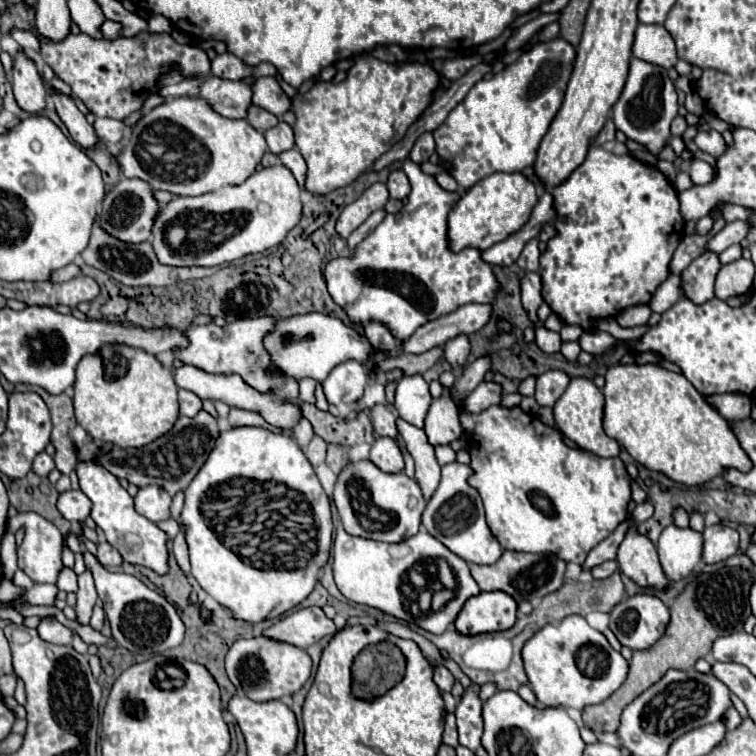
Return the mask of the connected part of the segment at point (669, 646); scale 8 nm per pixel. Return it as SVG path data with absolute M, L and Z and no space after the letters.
M722 565L714 571L700 573L692 581L686 583L684 591L676 597L670 607L670 623L664 637L648 651L634 651L630 659L630 673L622 687L612 693L606 701L598 705L590 705L584 709L584 723L592 731L616 731L620 725L620 713L626 705L630 705L640 693L652 687L668 669L692 669L694 663L710 653L714 639L720 635L736 633L744 629L746 619L750 617L750 589L754 583L754 573L744 567Z

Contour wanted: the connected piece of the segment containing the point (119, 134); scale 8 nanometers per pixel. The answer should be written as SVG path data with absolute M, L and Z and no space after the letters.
M98 117L94 121L94 129L96 129L96 135L106 143L118 143L124 139L124 121Z

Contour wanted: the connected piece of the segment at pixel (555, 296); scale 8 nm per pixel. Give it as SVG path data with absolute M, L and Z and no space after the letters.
M592 145L586 161L572 173L572 177L568 177L568 181L564 181L562 185L552 189L552 197L554 197L554 209L556 209L556 219L554 219L554 229L556 235L550 237L546 251L540 255L540 277L542 277L542 297L544 301L550 305L550 309L568 325L578 325L584 331L592 331L594 329L594 321L598 319L606 319L606 317L616 317L622 309L634 307L634 305L644 305L650 303L654 297L654 291L668 279L670 275L670 261L672 255L678 247L678 243L682 241L684 235L684 217L680 215L680 201L678 201L678 193L674 189L674 185L670 183L670 179L656 167L650 163L642 163L636 157L626 155L614 155L610 151L604 151L598 145Z

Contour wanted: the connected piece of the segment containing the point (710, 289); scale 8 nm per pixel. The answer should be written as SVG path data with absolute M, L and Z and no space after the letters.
M706 251L700 257L696 257L688 269L682 273L682 289L688 299L694 303L704 303L714 297L714 279L720 269L718 253Z

